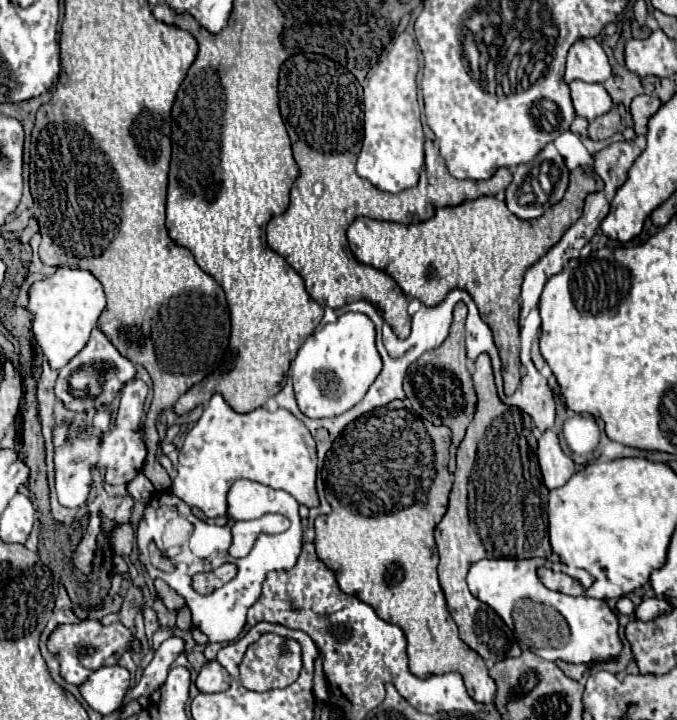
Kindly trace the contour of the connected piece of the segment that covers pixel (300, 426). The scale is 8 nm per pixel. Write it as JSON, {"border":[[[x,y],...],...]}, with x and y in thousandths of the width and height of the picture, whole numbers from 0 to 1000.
{"border":[[[318,547],[303,564],[294,586],[273,608],[253,683],[279,703],[300,708],[306,719],[332,719],[334,685],[353,664],[421,681],[442,694],[442,700],[462,706],[471,703],[465,661],[465,611],[445,583],[415,567],[409,572],[380,567],[365,575],[350,575],[326,547]]]}

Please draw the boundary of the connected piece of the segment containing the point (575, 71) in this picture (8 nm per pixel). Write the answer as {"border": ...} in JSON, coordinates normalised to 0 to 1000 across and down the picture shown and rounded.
{"border":[[[876,53],[855,56],[840,67],[835,114],[894,114],[903,106],[903,92],[888,61]]]}

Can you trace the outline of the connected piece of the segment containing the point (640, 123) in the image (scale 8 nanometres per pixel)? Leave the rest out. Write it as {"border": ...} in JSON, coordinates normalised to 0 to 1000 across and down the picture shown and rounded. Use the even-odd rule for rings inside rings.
{"border":[[[941,133],[941,139],[935,139],[932,144],[932,158],[935,158],[935,169],[938,169],[938,183],[944,189],[956,186],[956,169],[959,164],[976,150],[976,139],[970,133]]]}

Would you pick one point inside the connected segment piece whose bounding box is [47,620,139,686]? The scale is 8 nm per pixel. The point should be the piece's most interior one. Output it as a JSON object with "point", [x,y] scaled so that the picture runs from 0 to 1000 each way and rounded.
{"point":[121,900]}

